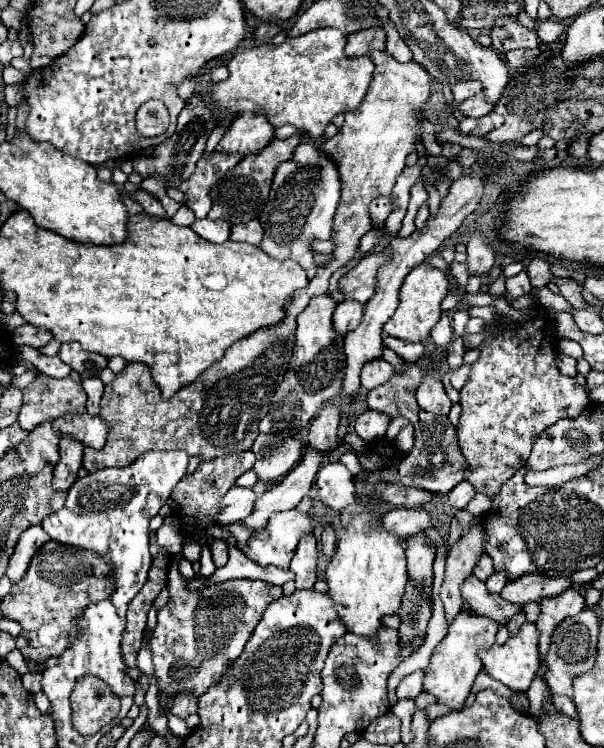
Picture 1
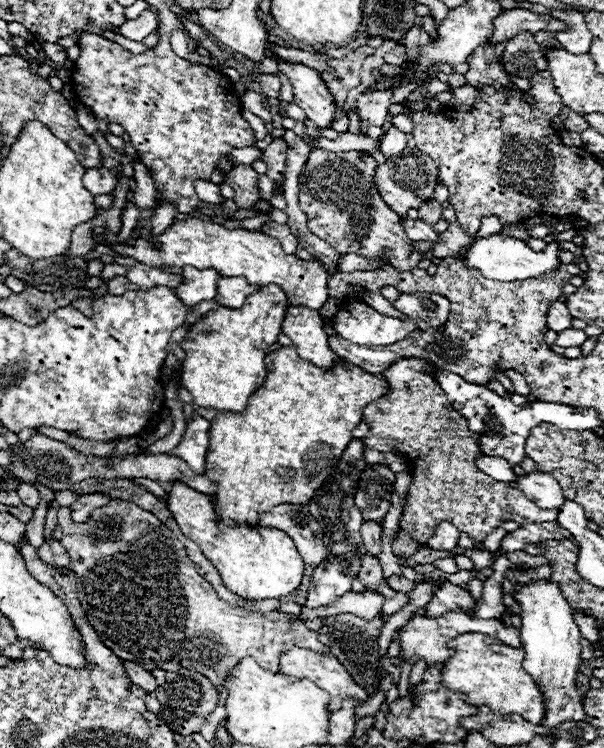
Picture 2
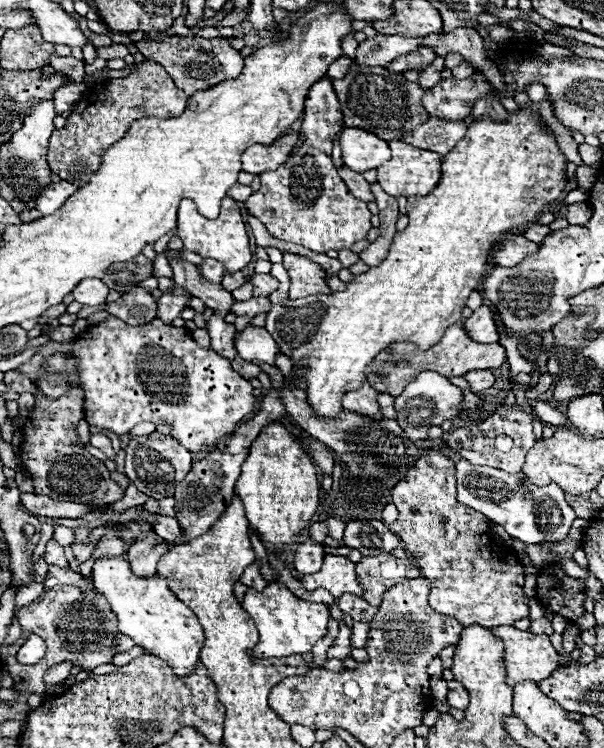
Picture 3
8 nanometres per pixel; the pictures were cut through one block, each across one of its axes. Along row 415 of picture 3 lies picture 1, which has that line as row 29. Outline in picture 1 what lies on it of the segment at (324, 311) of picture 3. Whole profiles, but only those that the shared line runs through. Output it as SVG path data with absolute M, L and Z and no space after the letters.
M318 28L298 38L286 38L280 46L262 44L254 48L238 48L228 58L230 76L212 86L212 98L218 110L226 114L240 114L244 110L264 114L272 126L292 124L312 138L320 138L330 120L340 112L356 112L370 88L374 76L374 62L368 56L348 58L344 54L346 36L338 28Z

